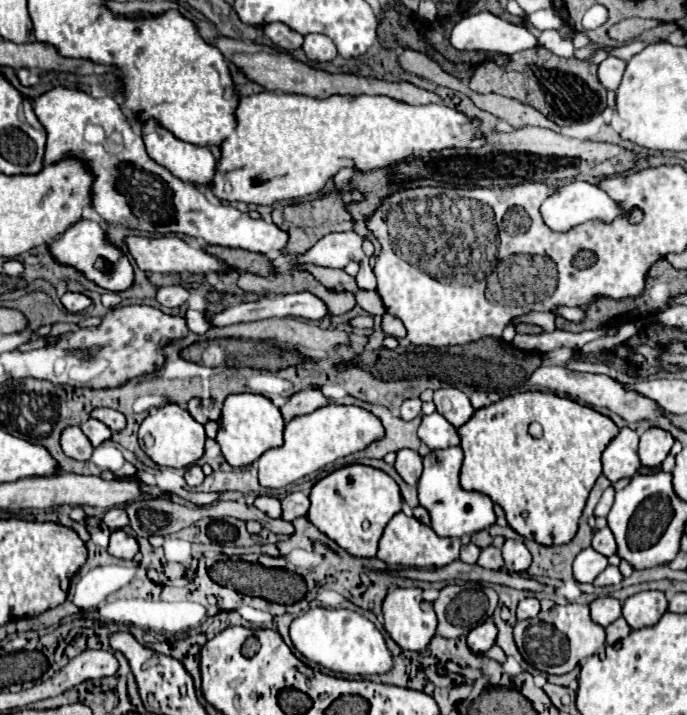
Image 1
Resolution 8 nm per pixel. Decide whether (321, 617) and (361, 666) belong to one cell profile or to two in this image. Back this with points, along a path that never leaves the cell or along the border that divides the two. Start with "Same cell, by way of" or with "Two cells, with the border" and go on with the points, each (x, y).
Same cell, by way of (346, 664)

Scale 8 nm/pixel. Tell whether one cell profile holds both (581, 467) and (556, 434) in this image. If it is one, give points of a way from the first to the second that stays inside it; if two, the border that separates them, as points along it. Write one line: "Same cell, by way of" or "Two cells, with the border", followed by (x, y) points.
Same cell, by way of (565, 454)

